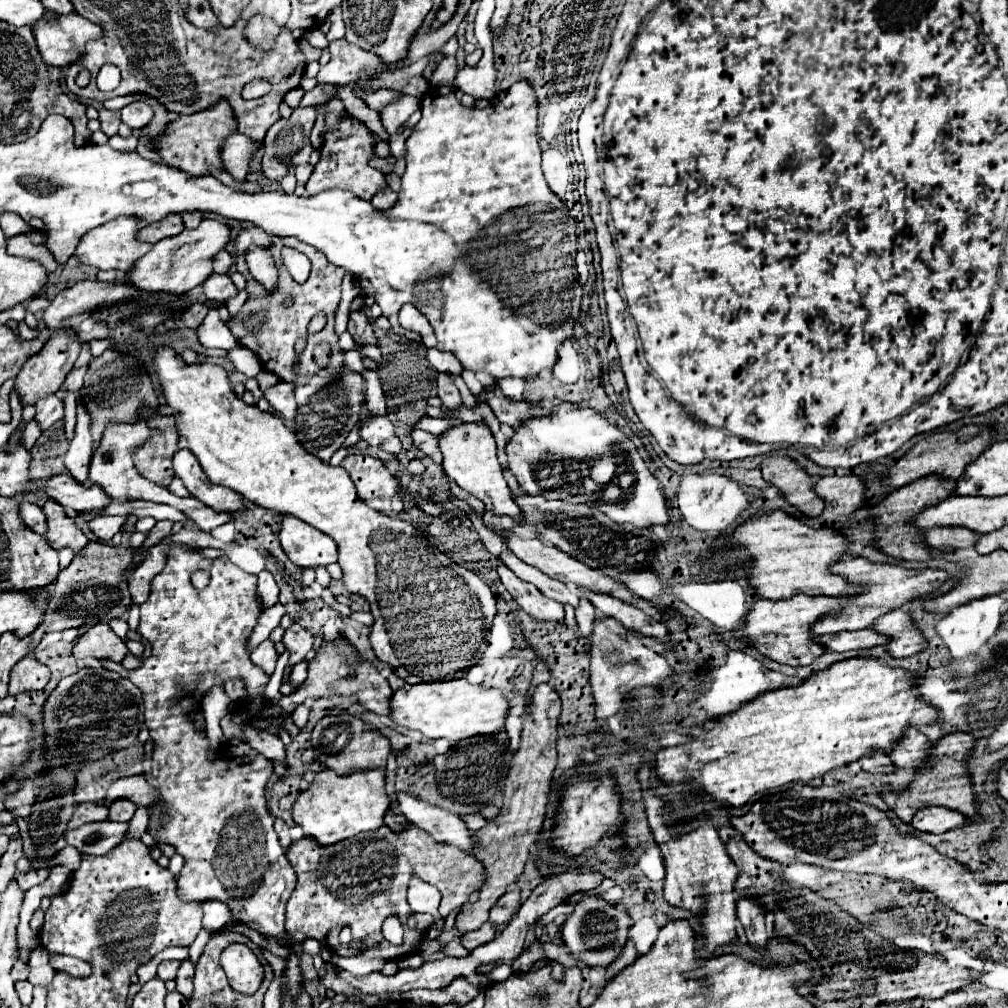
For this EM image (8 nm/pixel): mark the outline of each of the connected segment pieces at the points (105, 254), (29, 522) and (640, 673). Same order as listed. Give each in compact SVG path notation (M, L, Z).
M117 217L111 219L91 231L87 231L75 249L75 257L83 265L91 265L97 269L117 269L117 271L129 271L133 263L143 257L153 245L149 243L139 243L137 241L137 219L133 217Z
M23 501L23 503L19 505L19 513L21 513L23 523L25 523L31 531L35 531L35 533L39 533L39 535L43 535L43 533L47 531L47 521L45 521L45 517L43 517L43 509L41 509L41 507Z
M615 619L595 621L593 635L591 635L591 687L597 701L597 719L605 721L607 717L615 715L627 697L629 691L643 687L643 685L657 685L659 681L671 675L667 661L657 655L653 649L645 647L639 637L625 633L623 625Z

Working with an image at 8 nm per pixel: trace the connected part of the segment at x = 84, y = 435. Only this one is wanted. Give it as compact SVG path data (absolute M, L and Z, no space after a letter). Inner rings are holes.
M79 401L77 407L77 427L75 437L69 445L69 451L63 459L65 473L69 473L77 483L87 483L91 463L91 431L89 431L89 413L83 409L83 403Z

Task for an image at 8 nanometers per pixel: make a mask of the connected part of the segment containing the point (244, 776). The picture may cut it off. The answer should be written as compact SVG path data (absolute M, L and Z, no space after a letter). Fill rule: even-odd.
M173 543L165 569L153 579L151 595L141 605L139 633L149 641L151 655L135 671L127 671L113 661L101 661L101 665L105 669L119 673L123 679L129 679L143 693L145 723L155 743L151 783L159 785L157 789L163 797L163 801L151 809L149 833L161 839L163 843L167 841L177 849L177 853L185 857L185 865L177 879L177 895L183 901L197 901L197 903L209 899L223 901L231 909L231 921L245 923L267 937L277 937L281 945L289 947L285 973L287 973L287 989L291 989L291 997L295 997L295 993L303 989L307 979L301 973L299 955L293 951L293 941L285 933L285 905L295 889L295 871L287 861L285 851L279 845L277 833L273 829L275 817L271 815L265 801L265 785L273 773L273 763L267 761L263 755L257 755L253 763L245 763L245 765L233 763L233 759L209 761L207 735L203 731L197 731L187 715L191 705L199 705L199 701L202 701L205 693L213 685L223 685L227 679L233 677L243 677L251 701L249 709L251 711L265 709L265 701L259 697L259 691L263 691L263 687L267 685L269 675L249 659L249 653L245 649L247 637L255 629L257 619L261 615L261 605L257 603L255 591L257 591L257 577L241 571L225 555L217 559L205 559L199 555L197 549L191 549L181 543ZM197 569L205 569L211 573L211 583L203 591L197 591L189 579L189 575Z

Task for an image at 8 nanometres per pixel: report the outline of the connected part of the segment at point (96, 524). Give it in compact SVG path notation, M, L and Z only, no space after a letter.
M95 517L89 521L89 531L95 535L95 539L107 543L113 539L113 535L123 527L125 517Z

